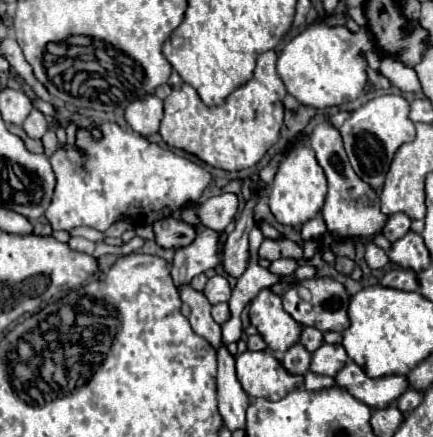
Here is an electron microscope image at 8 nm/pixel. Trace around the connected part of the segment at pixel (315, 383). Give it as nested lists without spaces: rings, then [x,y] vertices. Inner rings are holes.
[[[312,372],[304,374],[304,388],[306,390],[322,390],[322,388],[330,388],[330,386],[334,386],[334,378],[318,376]]]

